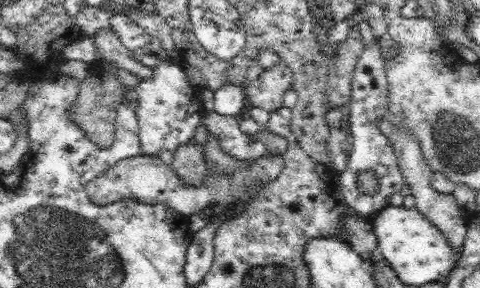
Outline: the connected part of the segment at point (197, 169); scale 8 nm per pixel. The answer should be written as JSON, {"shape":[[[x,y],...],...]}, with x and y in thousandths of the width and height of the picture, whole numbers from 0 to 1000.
{"shape":[[[402,490],[375,500],[360,528],[360,559],[354,569],[381,635],[417,642],[435,604],[433,569],[427,556],[419,503]]]}

